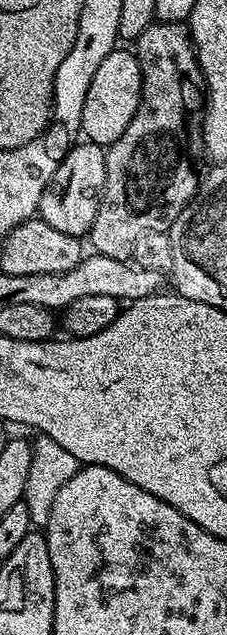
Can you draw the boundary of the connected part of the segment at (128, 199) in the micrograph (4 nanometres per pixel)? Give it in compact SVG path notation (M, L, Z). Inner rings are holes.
M154 20L153 25L137 37L135 52L143 75L139 111L135 111L135 119L131 119L127 131L123 131L123 135L105 149L105 190L99 203L99 215L95 215L95 223L87 234L87 241L93 244L93 253L102 253L107 255L107 259L120 261L132 258L135 239L139 239L139 235L147 235L147 231L168 231L193 200L199 184L199 173L193 170L193 161L189 158L189 129L185 124L189 121L189 113L202 108L205 77L197 62L197 48L193 46L188 24Z

